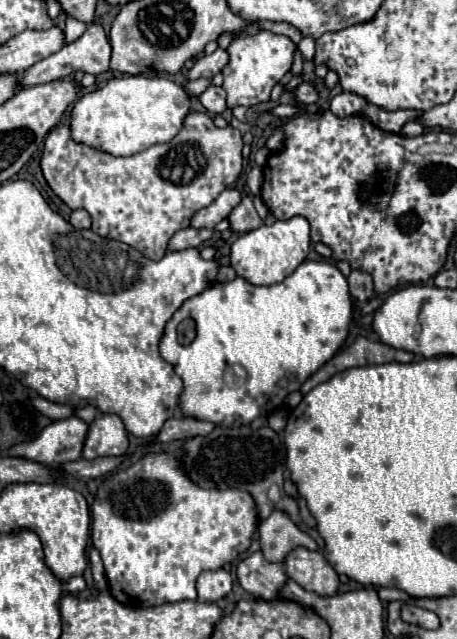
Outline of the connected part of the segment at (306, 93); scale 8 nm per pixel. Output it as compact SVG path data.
M301 83L293 93L295 93L295 99L297 99L301 105L307 105L307 103L315 103L315 101L317 101L317 91L315 91L313 85L309 85L309 83Z

